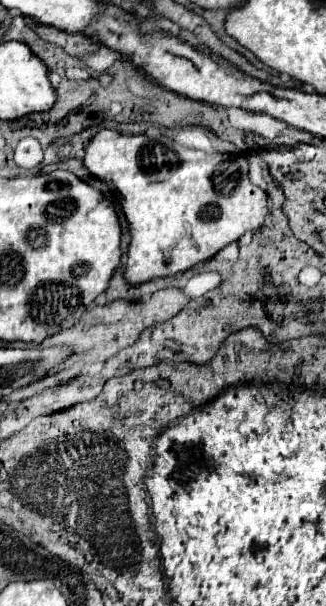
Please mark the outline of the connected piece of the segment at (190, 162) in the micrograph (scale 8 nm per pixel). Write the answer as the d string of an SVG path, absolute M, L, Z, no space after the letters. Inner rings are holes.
M103 129L85 149L83 163L97 179L115 185L123 197L121 205L131 225L125 277L133 285L183 273L197 263L209 261L217 251L239 241L243 233L257 233L269 213L267 193L249 181L249 163L245 157L227 159L223 153L205 153L181 147L169 137L151 139L147 135L123 135Z

